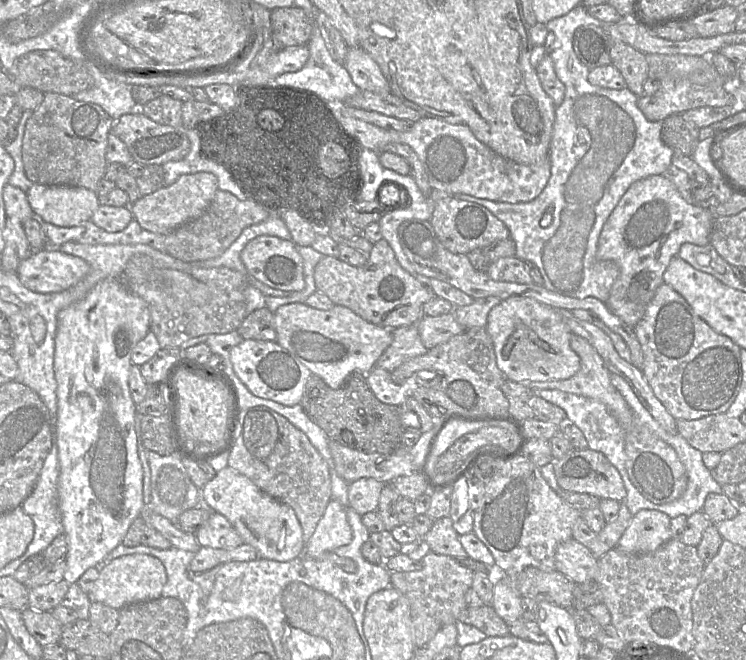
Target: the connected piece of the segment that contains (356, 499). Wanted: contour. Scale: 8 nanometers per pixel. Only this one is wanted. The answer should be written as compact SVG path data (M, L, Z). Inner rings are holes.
M360 478L348 486L348 501L359 515L377 511L380 493L385 484L374 478Z

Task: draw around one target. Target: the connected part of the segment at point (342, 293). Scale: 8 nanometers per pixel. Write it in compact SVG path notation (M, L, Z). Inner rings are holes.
M384 238L373 244L363 266L352 266L338 257L323 256L315 265L314 282L316 291L326 295L335 305L345 306L367 322L388 329L416 324L423 316L422 306L435 296L427 285L417 280L400 266L392 248Z

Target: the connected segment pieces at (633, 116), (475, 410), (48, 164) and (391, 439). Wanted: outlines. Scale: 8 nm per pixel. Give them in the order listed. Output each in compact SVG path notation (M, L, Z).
M583 4L545 24L547 30L556 37L549 54L556 76L565 86L565 97L555 110L549 150L550 177L542 192L527 203L495 202L468 194L453 196L482 205L504 223L509 229L509 238L516 245L515 256L532 262L538 268L544 288L562 296L578 299L593 297L606 303L620 270L616 263L596 258L602 228L628 188L638 180L662 175L672 165L674 152L661 139L663 121L649 121L638 108L639 97L627 87L614 90L589 83L590 70L578 59L573 49L574 32L584 25L606 26L591 16Z
M485 327L464 330L425 354L406 360L391 372L391 379L401 385L414 375L418 376L418 387L411 398L420 402L438 424L450 419L512 415L502 391L506 377L496 364L494 345Z
M47 92L28 119L22 140L22 161L33 183L85 187L96 191L107 167L108 137L115 120L98 104Z
M351 371L341 385L332 389L318 375L311 374L302 391L299 406L307 418L318 426L329 441L365 454L390 455L402 447L406 429L402 425L402 404L387 404L376 398L367 381L367 374Z

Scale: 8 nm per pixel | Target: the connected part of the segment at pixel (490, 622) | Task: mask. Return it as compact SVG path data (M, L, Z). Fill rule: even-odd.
M491 605L476 608L466 607L460 612L458 620L478 628L487 636L510 635L507 623L497 615Z

